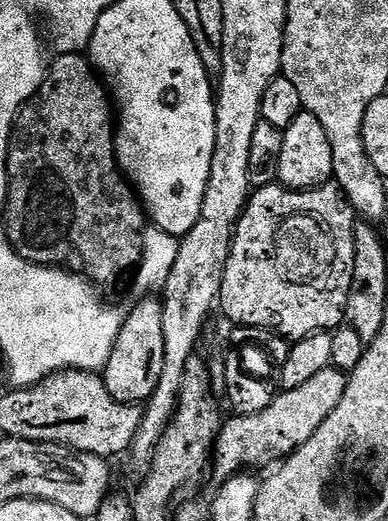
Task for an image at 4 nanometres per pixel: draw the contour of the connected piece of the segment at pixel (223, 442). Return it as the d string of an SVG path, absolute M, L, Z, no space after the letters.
M331 365L323 368L323 372L317 373L312 380L307 380L307 384L303 384L303 388L291 388L278 393L273 402L267 404L267 408L263 408L263 412L255 412L255 416L238 414L226 417L222 421L220 432L217 434L217 441L213 443L211 474L217 477L218 483L222 483L228 478L232 478L233 475L242 473L246 468L253 468L249 466L270 465L269 467L272 467L288 458L300 446L307 444L307 440L311 440L311 436L315 436L319 424L323 424L323 420L327 420L327 416L331 416L331 412L335 412L339 400L343 400L343 392L347 392L348 383L347 375Z

